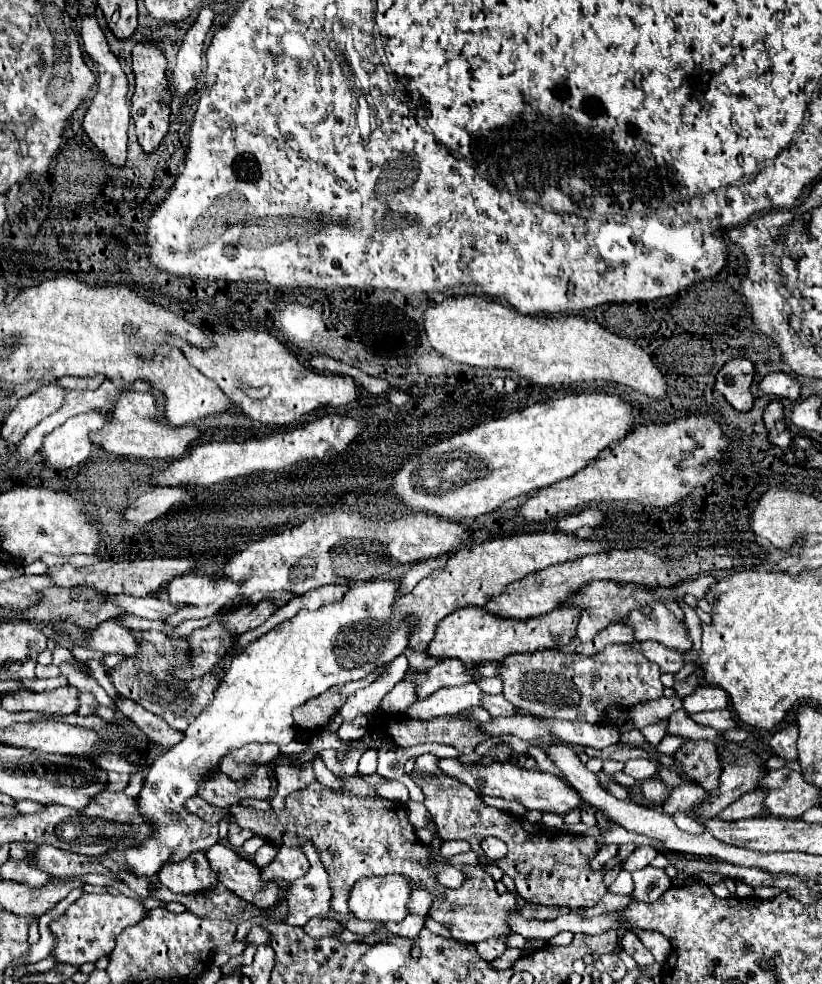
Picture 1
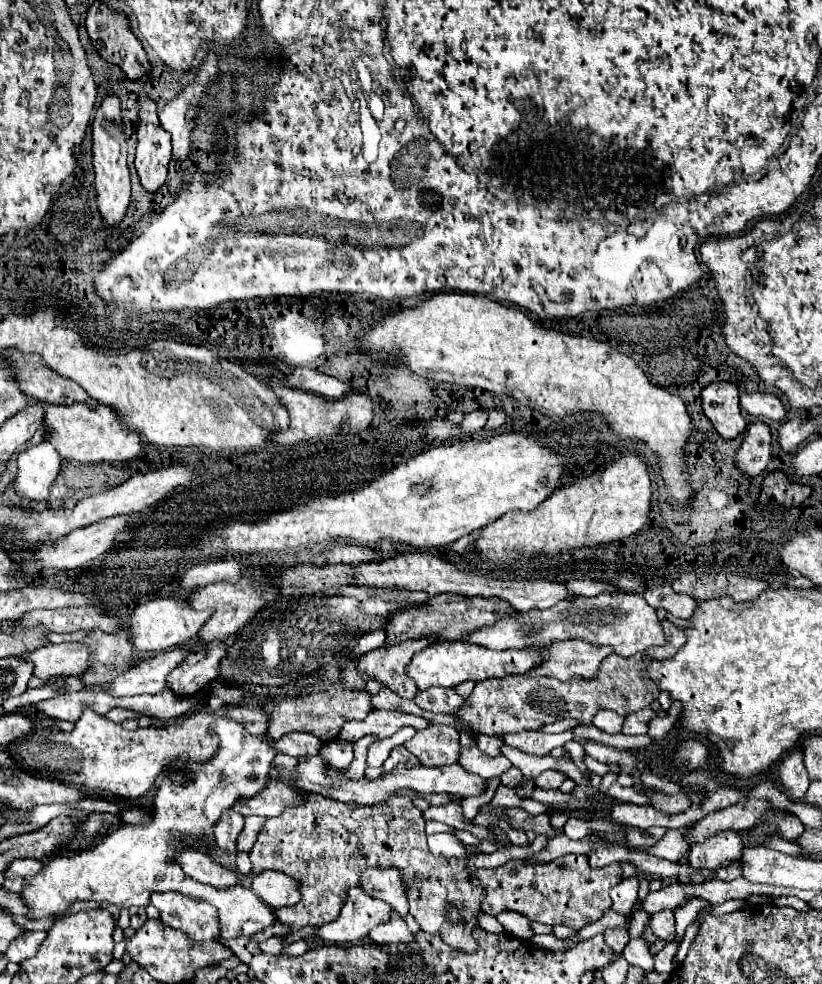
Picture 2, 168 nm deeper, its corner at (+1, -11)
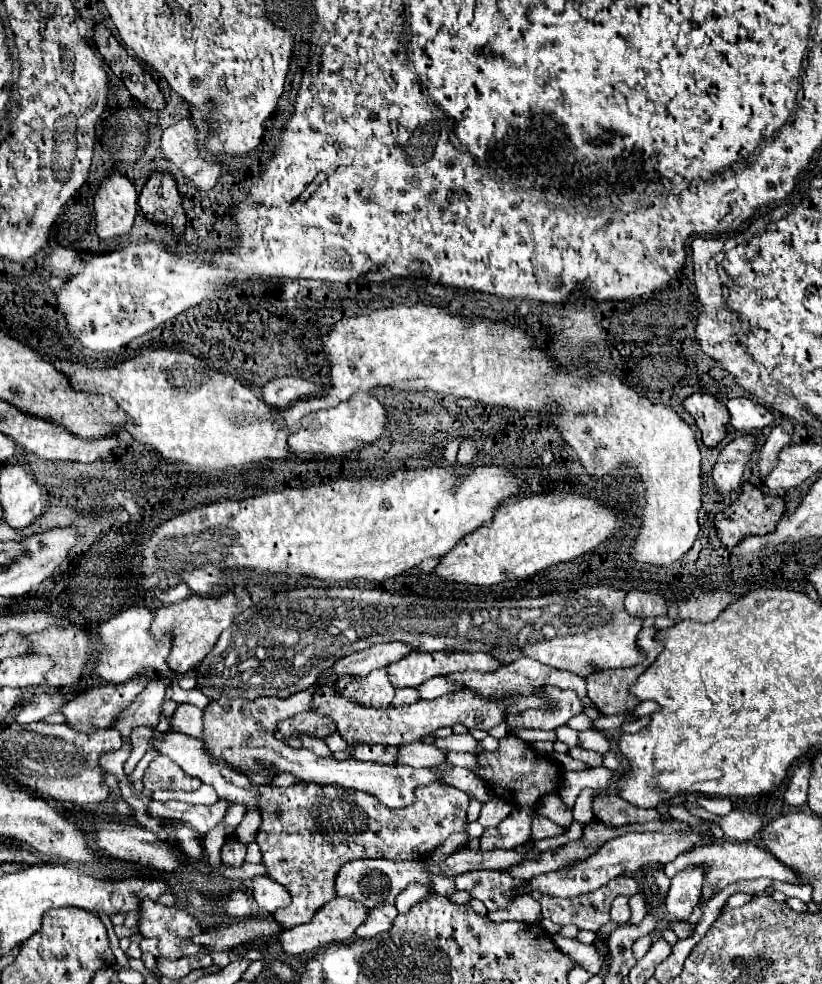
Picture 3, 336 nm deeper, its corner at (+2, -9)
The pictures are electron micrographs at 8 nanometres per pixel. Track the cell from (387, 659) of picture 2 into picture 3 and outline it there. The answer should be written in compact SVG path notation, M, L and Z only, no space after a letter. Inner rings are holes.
M386 668L380 670L372 670L368 676L342 676L336 686L340 686L340 690L350 696L350 698L358 698L360 702L366 702L370 706L388 706L392 702L392 696L396 692L396 688L392 686Z

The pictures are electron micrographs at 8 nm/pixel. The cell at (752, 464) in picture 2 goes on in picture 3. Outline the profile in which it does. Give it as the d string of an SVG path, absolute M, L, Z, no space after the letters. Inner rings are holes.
M744 434L724 446L712 470L714 486L718 492L738 490L742 486L742 474L746 470L746 464L750 462L752 452L756 450L756 444L758 444L758 436Z

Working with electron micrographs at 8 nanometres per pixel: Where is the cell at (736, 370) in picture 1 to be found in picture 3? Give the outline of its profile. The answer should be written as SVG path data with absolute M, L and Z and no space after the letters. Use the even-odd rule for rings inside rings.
M696 392L684 400L684 408L696 420L696 424L702 432L702 442L706 446L714 448L726 438L726 428L728 428L730 416L720 398L716 398L712 394Z

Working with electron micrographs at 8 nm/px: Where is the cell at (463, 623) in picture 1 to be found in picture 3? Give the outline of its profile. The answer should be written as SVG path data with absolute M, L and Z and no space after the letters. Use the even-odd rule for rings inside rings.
M444 650L444 652L412 652L408 654L408 658L392 662L388 666L388 674L396 688L406 686L416 688L434 676L446 676L466 670L494 672L498 668L500 662L488 652Z

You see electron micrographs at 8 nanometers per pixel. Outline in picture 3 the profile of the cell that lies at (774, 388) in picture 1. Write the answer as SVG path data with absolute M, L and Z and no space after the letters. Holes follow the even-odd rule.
M746 396L728 400L726 408L730 412L730 424L736 430L758 430L774 422L774 414L766 406L756 404Z

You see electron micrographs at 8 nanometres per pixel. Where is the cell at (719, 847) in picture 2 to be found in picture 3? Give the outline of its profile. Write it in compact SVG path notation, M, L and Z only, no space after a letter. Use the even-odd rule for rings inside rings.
M688 866L672 878L666 898L666 910L674 920L686 920L688 914L692 914L694 904L700 900L706 872L706 866Z

